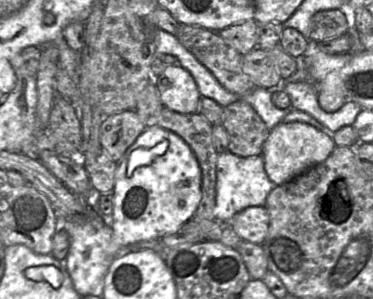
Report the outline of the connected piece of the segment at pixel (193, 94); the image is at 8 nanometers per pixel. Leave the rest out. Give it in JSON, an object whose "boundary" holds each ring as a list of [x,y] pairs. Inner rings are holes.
{"boundary":[[[169,65],[156,79],[162,103],[169,109],[192,114],[198,112],[201,93],[191,75],[181,65]]]}

